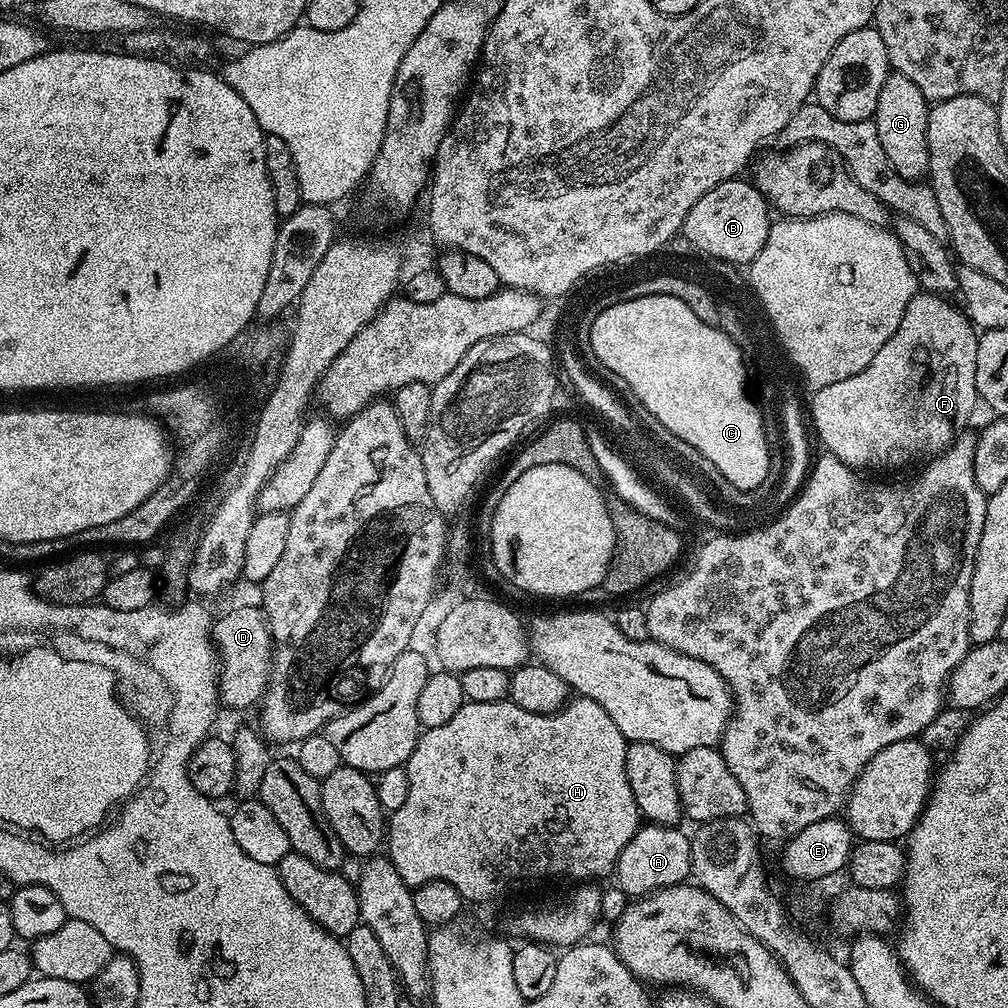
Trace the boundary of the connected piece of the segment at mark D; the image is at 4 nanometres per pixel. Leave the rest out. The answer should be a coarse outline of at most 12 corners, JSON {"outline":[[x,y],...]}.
{"outline":[[263,607],[212,626],[223,707],[259,705],[274,645]]}

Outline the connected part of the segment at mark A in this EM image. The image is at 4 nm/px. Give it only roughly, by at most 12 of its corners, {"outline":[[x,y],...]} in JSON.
{"outline":[[645,823],[614,869],[628,898],[692,876],[683,827]]}

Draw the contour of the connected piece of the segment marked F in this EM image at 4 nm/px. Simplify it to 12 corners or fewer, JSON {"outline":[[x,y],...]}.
{"outline":[[917,291],[810,424],[856,470],[945,452],[978,405],[978,332]]}

